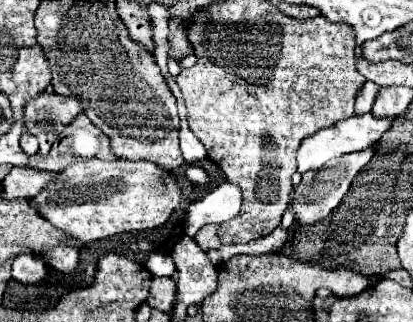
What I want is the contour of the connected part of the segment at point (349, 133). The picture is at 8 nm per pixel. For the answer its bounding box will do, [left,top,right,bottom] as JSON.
[296,113,394,173]

